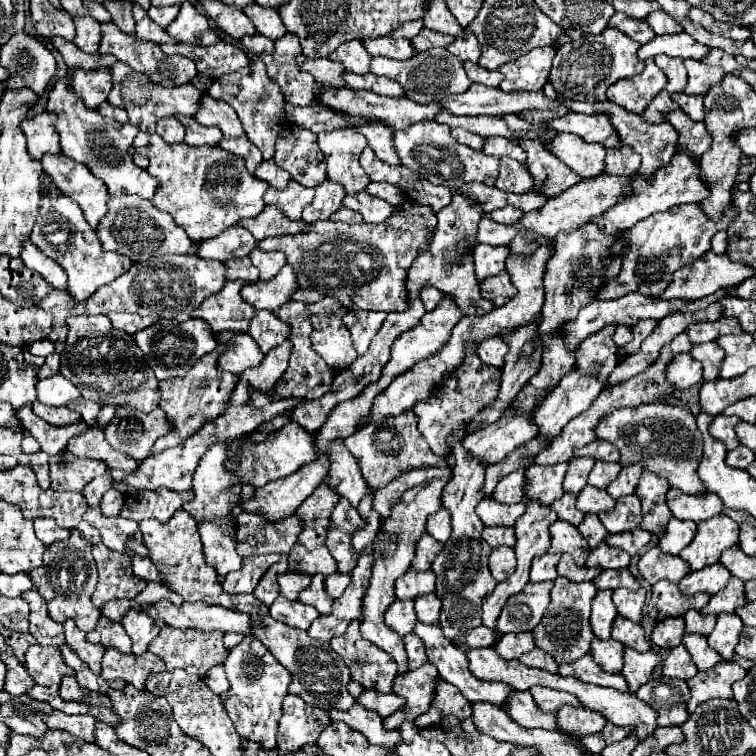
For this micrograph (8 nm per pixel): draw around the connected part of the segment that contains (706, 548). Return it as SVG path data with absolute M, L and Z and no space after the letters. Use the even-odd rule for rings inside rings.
M726 514L698 522L694 540L678 554L688 562L690 570L700 570L720 562L720 554L732 546L738 546L738 526Z

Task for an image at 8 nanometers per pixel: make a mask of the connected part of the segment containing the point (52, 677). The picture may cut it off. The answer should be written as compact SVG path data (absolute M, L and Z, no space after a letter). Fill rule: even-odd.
M34 644L24 654L24 660L28 674L40 686L58 686L64 676L72 674L72 668L68 668L60 656L60 650L52 646Z

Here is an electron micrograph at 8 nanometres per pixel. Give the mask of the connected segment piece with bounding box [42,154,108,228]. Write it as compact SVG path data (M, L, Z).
M46 154L42 158L42 170L82 208L88 224L96 228L100 218L108 212L108 190L104 182L100 182L86 166L80 166L62 154Z

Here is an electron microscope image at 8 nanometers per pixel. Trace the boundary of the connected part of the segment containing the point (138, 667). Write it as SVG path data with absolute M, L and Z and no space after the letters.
M106 650L102 658L102 678L106 680L124 680L134 688L144 688L148 674L164 672L162 658L156 658L150 652L142 656L120 654L120 650Z

